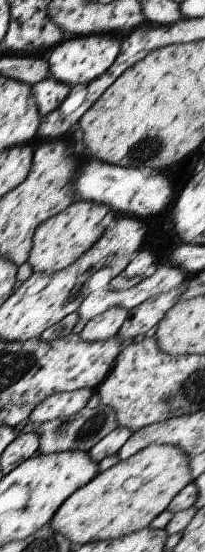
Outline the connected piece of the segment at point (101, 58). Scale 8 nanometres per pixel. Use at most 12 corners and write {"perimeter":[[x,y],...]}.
{"perimeter":[[118,35],[66,37],[48,59],[70,87],[100,77],[120,53]]}

